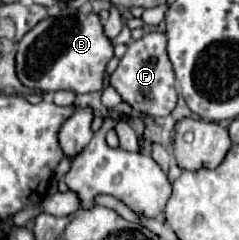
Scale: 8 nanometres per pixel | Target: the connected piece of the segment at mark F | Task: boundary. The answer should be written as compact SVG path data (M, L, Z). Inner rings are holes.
M146 33L142 39L132 41L120 59L118 69L110 75L110 85L120 93L120 97L136 111L166 117L176 107L176 77L172 63L166 55L166 35L164 33Z

